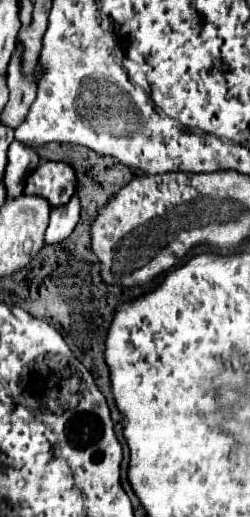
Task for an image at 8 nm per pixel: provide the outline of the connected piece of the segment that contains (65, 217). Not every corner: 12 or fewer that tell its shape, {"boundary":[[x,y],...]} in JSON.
{"boundary":[[80,202],[50,212],[44,242],[58,244],[80,218]]}

